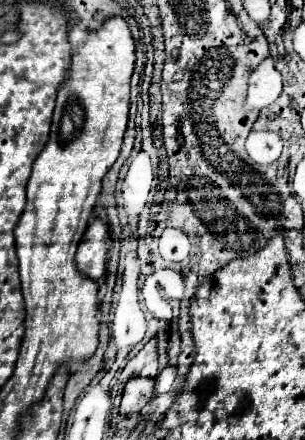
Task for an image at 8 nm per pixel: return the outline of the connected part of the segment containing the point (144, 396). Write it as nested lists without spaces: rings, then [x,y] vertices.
[[[139,376],[131,378],[123,390],[119,414],[131,416],[141,412],[141,408],[151,400],[153,392],[155,392],[155,382],[151,378],[139,378]]]

